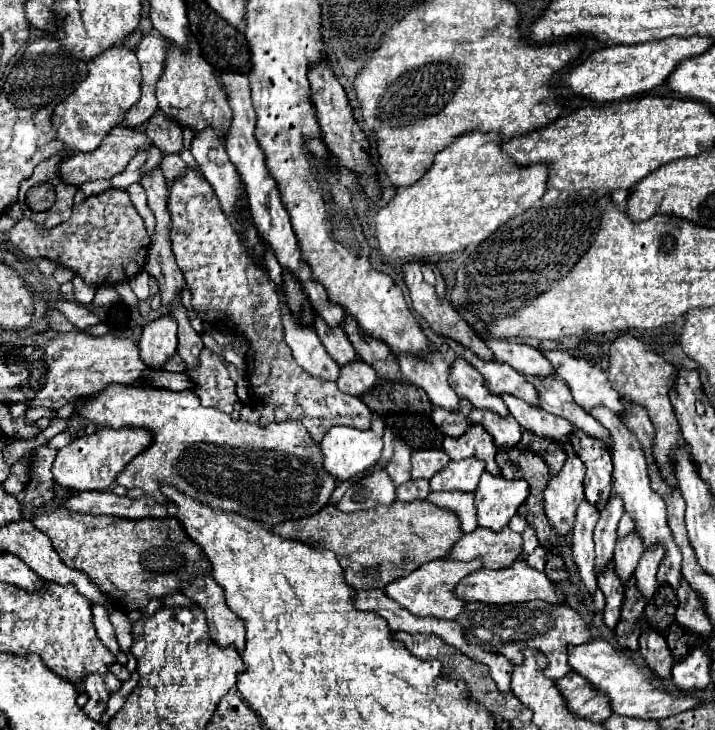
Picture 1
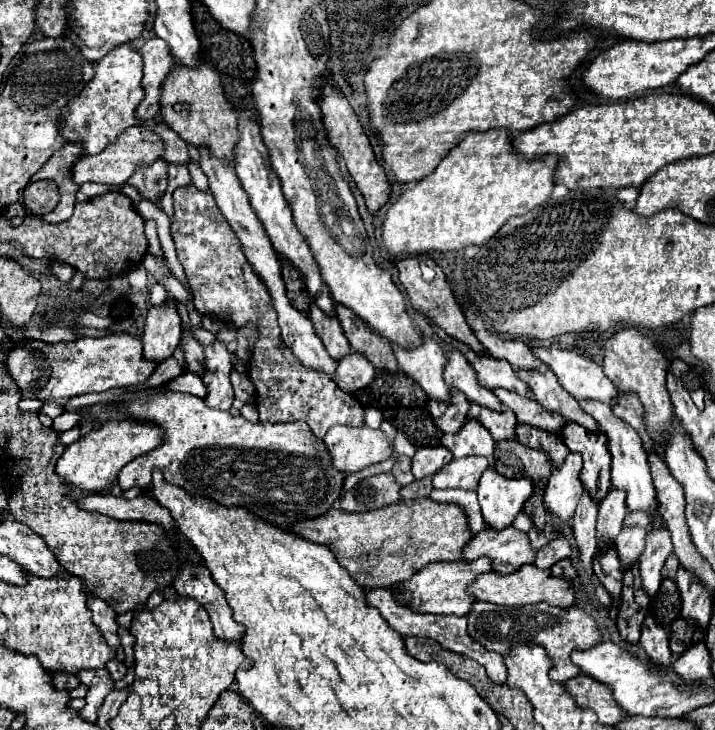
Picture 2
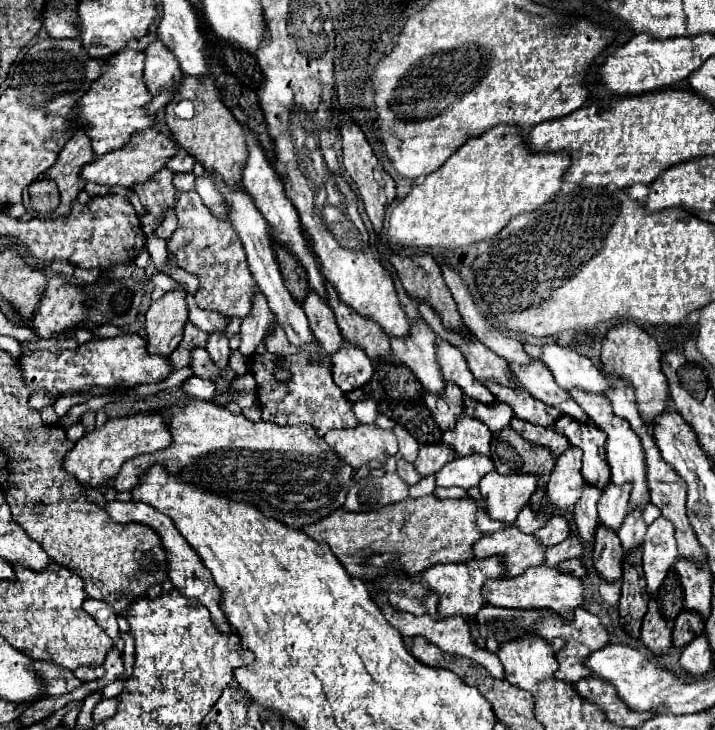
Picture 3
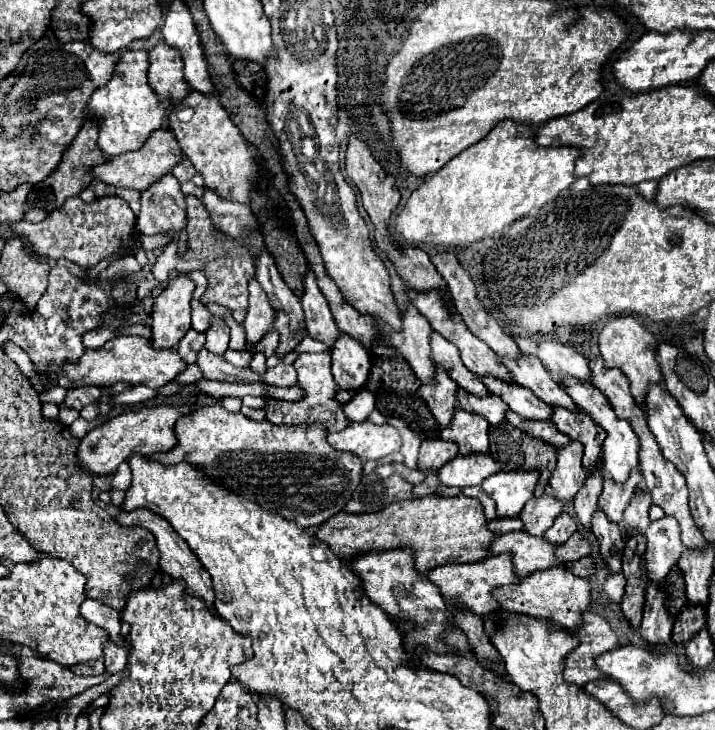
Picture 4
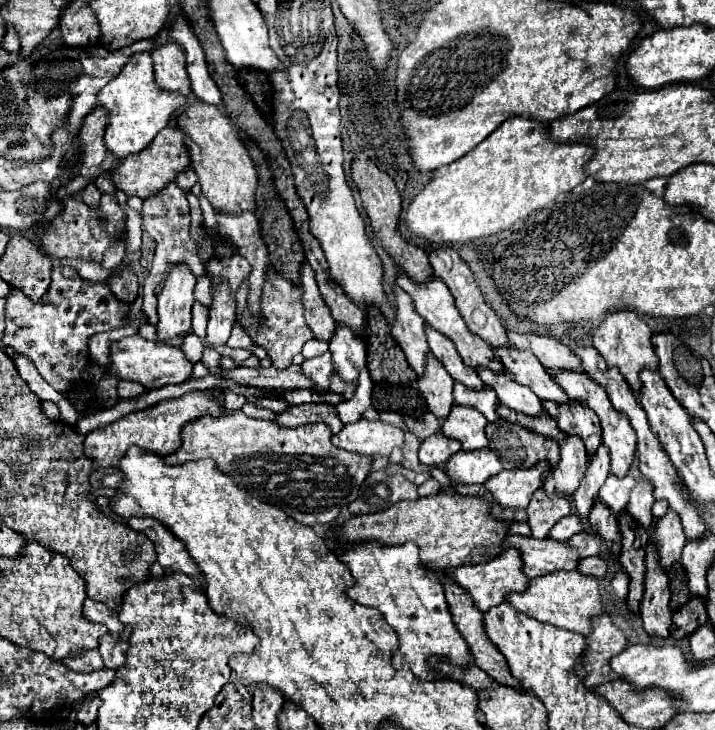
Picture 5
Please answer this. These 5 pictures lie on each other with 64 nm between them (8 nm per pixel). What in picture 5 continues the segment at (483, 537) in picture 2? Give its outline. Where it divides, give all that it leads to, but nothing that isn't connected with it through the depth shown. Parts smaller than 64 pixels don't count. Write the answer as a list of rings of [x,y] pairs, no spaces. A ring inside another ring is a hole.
[[[510,536],[504,548],[518,548],[524,560],[524,574],[528,578],[552,574],[558,570],[576,570],[580,554],[568,542],[556,542],[552,538],[524,538]]]

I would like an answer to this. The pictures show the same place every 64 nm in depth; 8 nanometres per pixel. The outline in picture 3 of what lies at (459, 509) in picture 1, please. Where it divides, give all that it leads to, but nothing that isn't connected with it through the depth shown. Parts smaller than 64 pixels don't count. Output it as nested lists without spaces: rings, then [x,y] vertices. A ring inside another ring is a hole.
[[[436,488],[434,496],[438,496],[438,498],[464,498],[466,490],[464,488]],[[482,508],[478,510],[478,530],[482,530],[484,534],[490,534],[490,532],[498,532],[502,528],[506,528],[506,524],[500,524],[500,522],[492,520]]]

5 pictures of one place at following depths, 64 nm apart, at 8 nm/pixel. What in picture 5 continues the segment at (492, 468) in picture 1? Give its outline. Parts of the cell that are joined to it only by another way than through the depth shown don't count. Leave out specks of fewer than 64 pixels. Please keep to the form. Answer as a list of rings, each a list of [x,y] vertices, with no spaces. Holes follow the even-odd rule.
[[[454,404],[448,418],[442,424],[442,434],[448,438],[456,438],[462,444],[462,450],[480,450],[488,446],[484,436],[486,418],[472,410],[470,406]]]

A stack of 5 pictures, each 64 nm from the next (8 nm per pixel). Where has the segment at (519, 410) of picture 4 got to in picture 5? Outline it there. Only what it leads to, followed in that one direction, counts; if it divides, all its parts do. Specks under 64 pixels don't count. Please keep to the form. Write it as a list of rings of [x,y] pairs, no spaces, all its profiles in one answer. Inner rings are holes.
[[[476,368],[476,372],[486,386],[492,386],[498,400],[504,406],[508,406],[520,414],[528,414],[528,416],[536,416],[536,414],[544,412],[540,398],[528,386],[514,382],[506,372],[492,372],[486,368],[480,368],[480,370]]]

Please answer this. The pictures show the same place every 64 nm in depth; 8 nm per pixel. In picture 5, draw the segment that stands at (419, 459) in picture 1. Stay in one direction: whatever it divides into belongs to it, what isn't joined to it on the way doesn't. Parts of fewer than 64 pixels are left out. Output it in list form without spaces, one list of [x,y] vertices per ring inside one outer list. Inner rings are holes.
[[[434,434],[430,438],[426,438],[420,446],[420,462],[424,466],[438,466],[448,462],[448,458],[452,454],[456,454],[460,450],[460,442],[446,438],[442,434]]]

